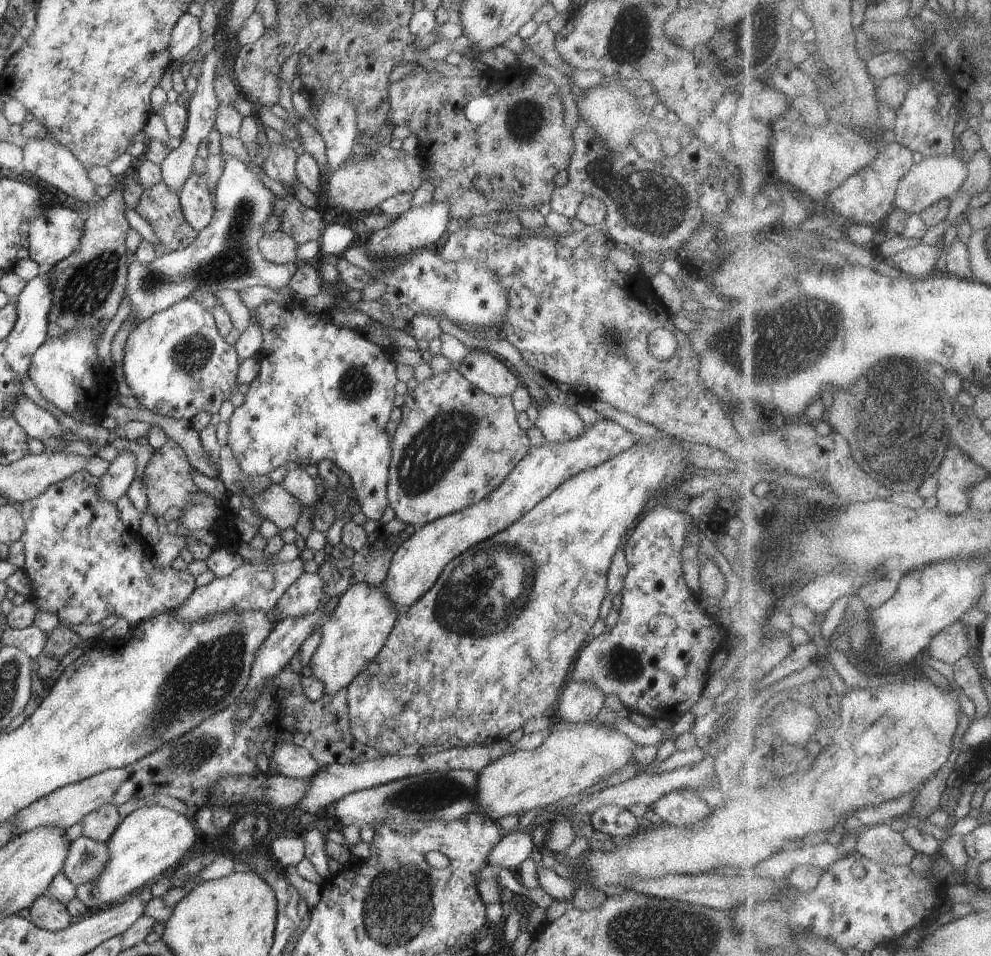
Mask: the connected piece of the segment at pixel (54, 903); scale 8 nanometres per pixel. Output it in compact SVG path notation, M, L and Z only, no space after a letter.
M40 895L28 907L30 920L41 929L56 932L66 928L72 920L66 905L48 895Z

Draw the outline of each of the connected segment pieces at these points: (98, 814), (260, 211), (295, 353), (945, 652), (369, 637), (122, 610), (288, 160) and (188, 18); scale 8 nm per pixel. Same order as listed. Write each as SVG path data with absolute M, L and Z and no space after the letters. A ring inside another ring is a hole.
M103 804L82 817L82 836L99 843L106 843L120 822L122 818L117 806Z
M223 154L225 168L213 191L215 211L210 224L198 231L194 242L181 251L160 254L152 262L141 263L132 261L127 266L127 287L125 294L130 298L131 314L135 315L136 324L148 320L153 314L165 311L182 299L190 298L193 291L200 289L213 295L220 290L241 290L263 286L281 289L288 286L292 276L297 271L294 264L276 264L267 261L260 252L258 241L265 233L262 224L273 214L274 193L263 183L262 179L245 162L232 155Z
M294 298L292 302L280 304L279 302L260 303L256 308L250 310L253 322L261 330L263 337L263 347L258 354L260 371L258 376L249 384L249 390L244 395L244 402L237 406L228 422L229 432L227 445L232 449L233 457L238 461L240 468L247 475L268 475L278 466L285 466L288 462L307 462L315 467L320 461L331 460L335 462L348 476L350 476L351 487L353 488L354 499L357 510L363 511L367 518L376 519L380 523L381 515L384 514L386 506L389 505L387 497L387 484L389 477L389 466L391 463L391 439L386 434L386 424L390 421L390 412L394 408L394 398L396 398L395 386L399 381L396 378L396 364L384 354L384 349L377 344L370 342L364 335L355 330L339 327L326 315L318 315L304 305L304 300Z
M960 619L956 624L944 629L938 637L932 641L929 656L942 660L954 667L958 661L970 654L970 636L967 625Z
M356 583L340 595L334 612L331 612L320 627L321 640L308 664L312 669L312 676L322 682L326 695L335 695L339 690L346 689L356 675L372 662L381 646L384 646L399 614L392 608L381 587Z
M78 471L68 478L53 484L40 496L32 500L25 500L22 503L22 518L25 522L25 529L22 533L21 540L24 542L25 563L23 571L26 573L28 580L32 584L32 594L29 599L37 606L38 611L43 613L56 614L58 620L61 620L67 626L74 624L96 624L101 622L110 614L115 614L118 618L122 617L128 620L131 625L137 625L142 621L155 617L159 614L172 613L175 608L183 605L183 602L193 593L196 588L195 577L190 575L188 570L177 571L170 567L163 569L154 568L152 564L152 547L142 540L137 532L131 531L120 518L117 506L114 503L102 500L97 493L99 478L92 476L88 471Z
M272 145L272 150L264 162L263 171L273 181L281 182L288 191L293 191L293 183L297 180L295 175L297 158L294 149L284 145Z
M184 13L171 32L169 51L174 61L179 60L200 46L199 19L190 13Z

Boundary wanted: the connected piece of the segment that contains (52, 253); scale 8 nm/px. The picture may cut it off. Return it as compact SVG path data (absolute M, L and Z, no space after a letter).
M63 205L43 208L40 216L34 217L28 224L29 258L37 262L43 270L54 267L80 246L84 229L85 220L72 208Z

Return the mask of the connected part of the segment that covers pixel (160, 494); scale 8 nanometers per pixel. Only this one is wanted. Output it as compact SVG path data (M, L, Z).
M170 438L166 444L157 451L154 451L148 464L145 467L143 483L147 492L148 504L154 516L163 516L170 508L176 507L184 511L184 506L192 492L200 492L194 485L190 471L193 469L187 459L184 449Z

